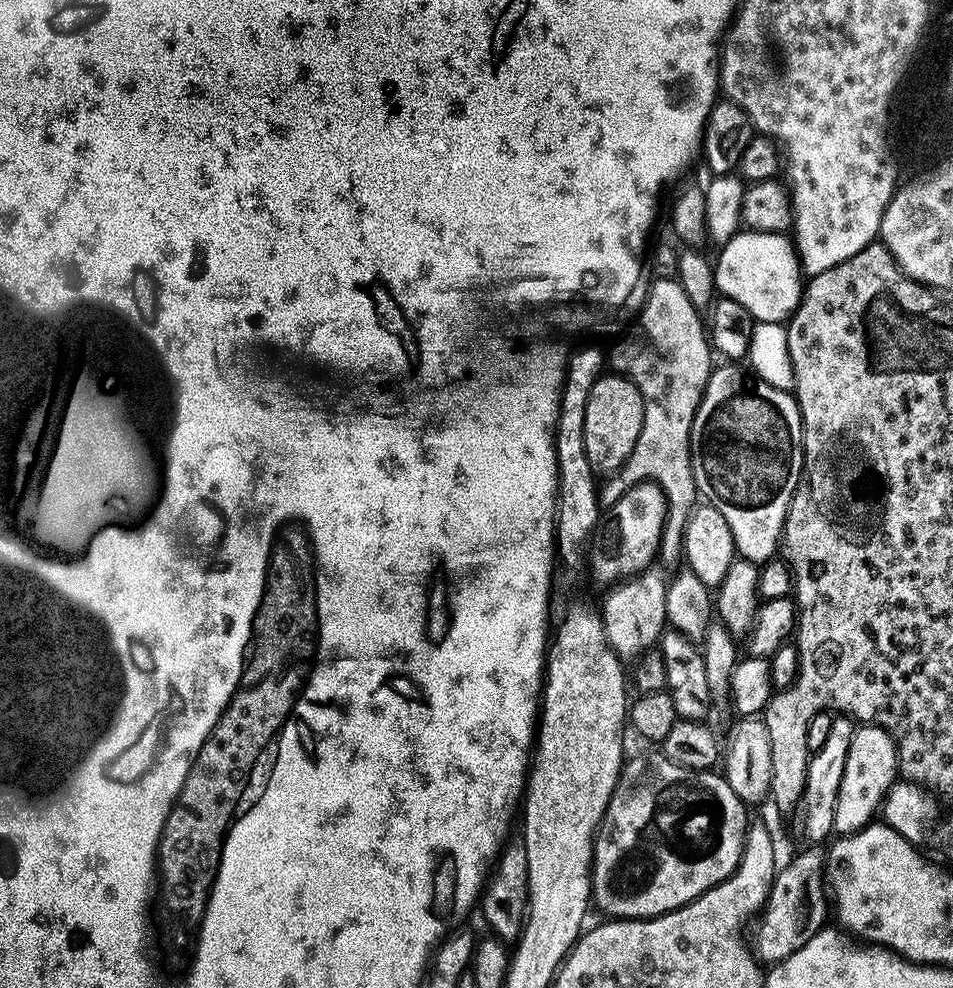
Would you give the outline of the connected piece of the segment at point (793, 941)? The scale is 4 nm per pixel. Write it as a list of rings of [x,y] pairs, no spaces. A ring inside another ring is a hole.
[[[808,846],[788,865],[776,873],[776,880],[768,895],[768,901],[758,916],[754,952],[765,965],[771,966],[779,960],[790,958],[794,950],[806,946],[814,934],[825,927],[824,920],[830,916],[830,896],[826,891],[826,852],[820,846]],[[760,920],[760,925],[759,924]]]

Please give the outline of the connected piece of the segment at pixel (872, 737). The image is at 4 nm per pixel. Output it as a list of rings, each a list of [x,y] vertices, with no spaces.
[[[860,726],[852,733],[850,754],[846,754],[846,770],[842,770],[842,786],[838,790],[838,802],[834,810],[833,829],[847,834],[873,823],[872,816],[881,811],[885,796],[898,780],[896,741],[886,730]]]

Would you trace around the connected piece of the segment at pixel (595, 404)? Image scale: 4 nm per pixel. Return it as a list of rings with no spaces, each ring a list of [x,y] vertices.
[[[606,372],[596,380],[588,392],[583,423],[586,456],[593,473],[609,476],[620,470],[633,452],[634,444],[642,430],[644,416],[641,392],[629,379],[619,373]]]

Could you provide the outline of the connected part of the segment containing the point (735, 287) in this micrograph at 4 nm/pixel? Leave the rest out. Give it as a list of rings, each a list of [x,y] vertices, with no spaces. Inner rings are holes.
[[[741,230],[726,241],[719,249],[720,257],[714,260],[715,291],[720,296],[728,296],[738,306],[746,306],[753,321],[781,323],[787,321],[800,305],[802,295],[802,269],[800,257],[796,254],[795,243],[787,235],[779,232],[753,232]]]

